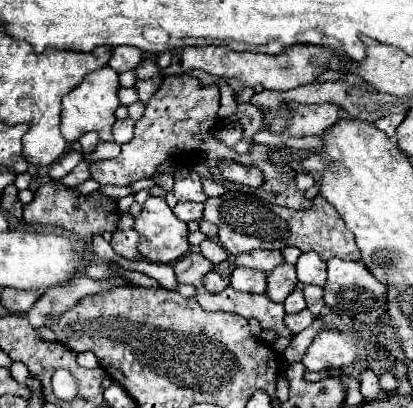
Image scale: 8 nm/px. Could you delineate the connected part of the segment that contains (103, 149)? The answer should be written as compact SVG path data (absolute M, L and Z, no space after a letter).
M100 141L96 151L90 155L84 155L86 161L100 161L100 159L112 159L120 153L120 145L116 141Z

